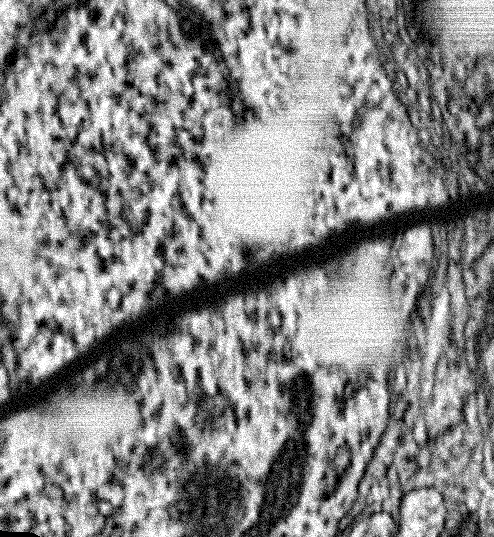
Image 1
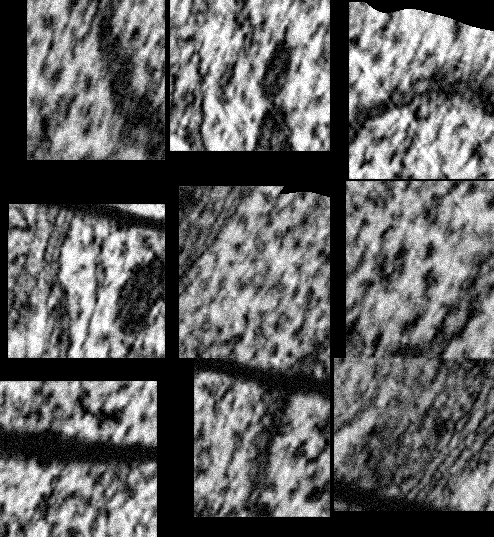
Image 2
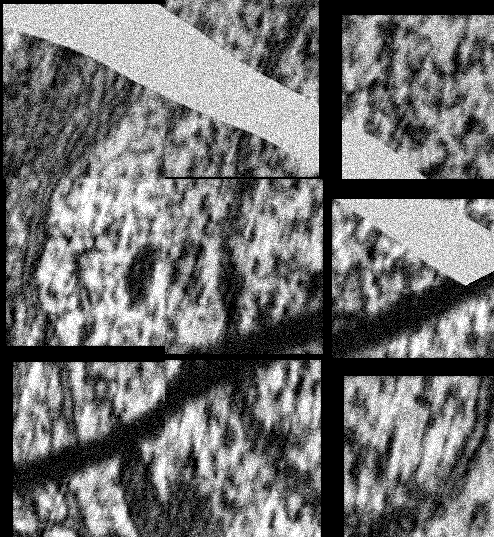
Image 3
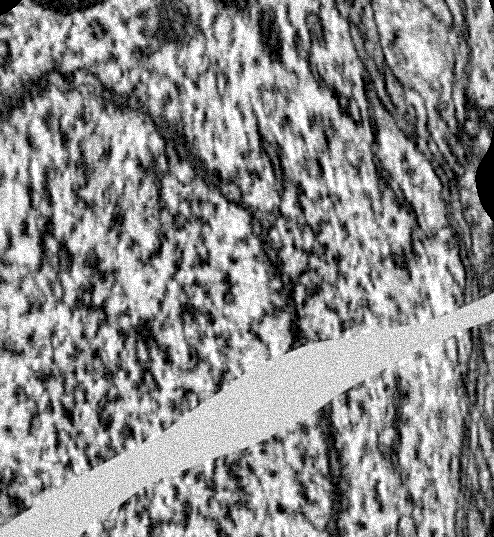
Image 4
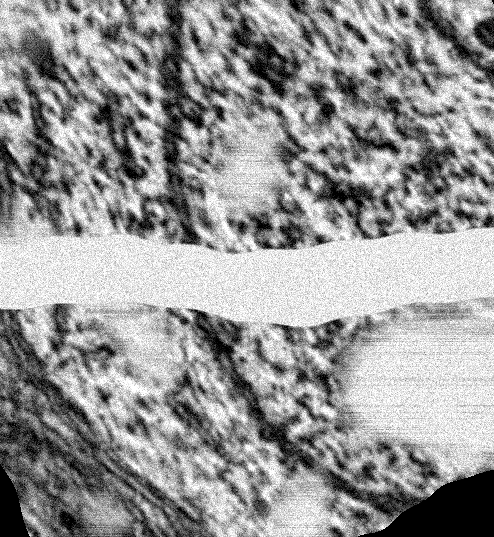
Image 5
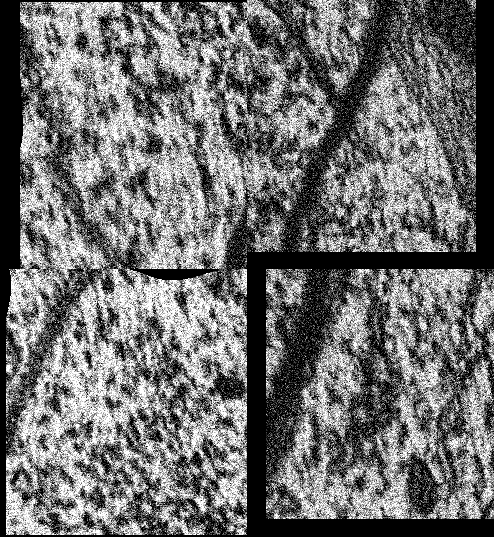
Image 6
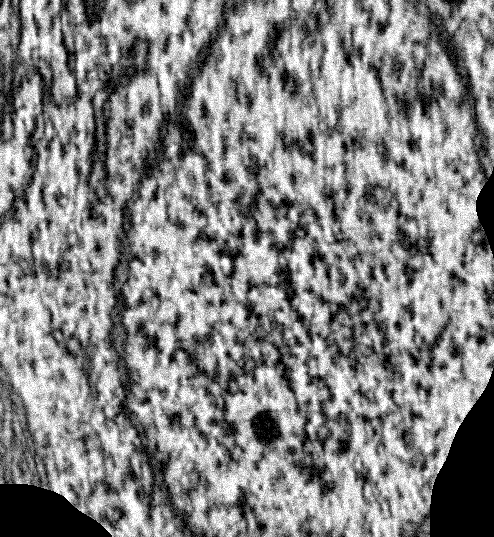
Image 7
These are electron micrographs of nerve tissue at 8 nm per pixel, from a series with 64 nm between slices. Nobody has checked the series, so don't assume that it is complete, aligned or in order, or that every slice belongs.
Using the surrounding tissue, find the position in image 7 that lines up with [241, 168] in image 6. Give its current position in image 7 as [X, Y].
[303, 115]

